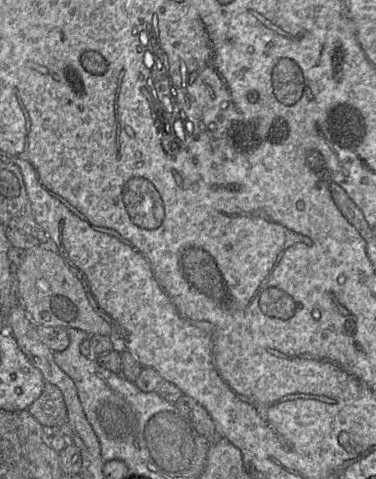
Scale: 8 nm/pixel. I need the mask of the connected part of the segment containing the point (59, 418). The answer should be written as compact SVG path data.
M45 382L41 395L28 407L28 412L42 425L55 427L72 442L72 429L63 394L60 389Z

